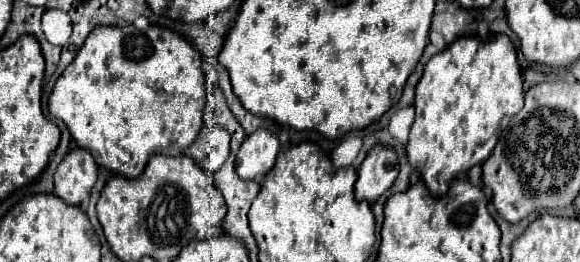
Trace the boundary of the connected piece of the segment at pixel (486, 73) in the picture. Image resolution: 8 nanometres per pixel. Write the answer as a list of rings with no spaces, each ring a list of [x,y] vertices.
[[[497,34],[493,38],[493,42],[483,42],[475,36],[465,36],[465,38],[457,38],[453,44],[449,44],[443,52],[435,54],[427,66],[425,66],[425,72],[423,72],[423,78],[419,80],[417,88],[415,88],[415,122],[411,126],[411,134],[409,134],[409,142],[407,142],[407,158],[409,158],[409,164],[421,172],[431,196],[445,196],[447,190],[449,190],[449,182],[461,174],[461,172],[467,172],[469,168],[473,168],[475,164],[481,164],[487,160],[487,156],[491,156],[501,132],[507,128],[509,120],[523,108],[523,80],[521,80],[521,66],[517,62],[517,54],[515,54],[515,48],[511,44],[511,40],[505,36],[505,34]]]

